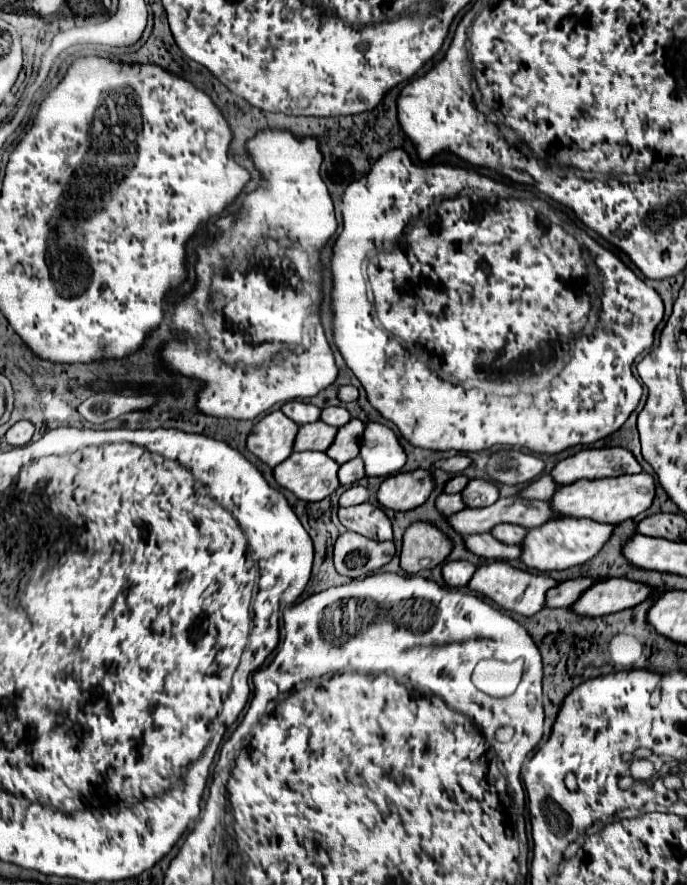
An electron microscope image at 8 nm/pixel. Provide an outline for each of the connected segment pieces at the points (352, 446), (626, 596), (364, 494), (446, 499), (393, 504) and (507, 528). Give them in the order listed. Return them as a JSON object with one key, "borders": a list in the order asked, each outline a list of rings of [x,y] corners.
{"borders":[[[[352,419],[344,427],[340,427],[334,443],[326,451],[328,457],[338,461],[340,465],[358,457],[358,449],[362,445],[362,433],[364,433],[364,423],[360,419]]],[[[608,579],[592,585],[570,609],[576,611],[578,615],[598,617],[634,607],[654,593],[656,589],[650,589],[650,585],[642,585],[638,581]]],[[[352,485],[348,491],[342,493],[342,497],[340,497],[340,505],[342,505],[342,507],[348,507],[348,505],[360,505],[360,503],[366,503],[368,497],[370,497],[368,487]]],[[[442,493],[438,499],[436,499],[436,507],[444,513],[444,515],[454,515],[456,511],[464,509],[464,501],[462,501],[462,495],[456,493],[456,495],[446,495]]],[[[414,469],[406,473],[390,475],[378,489],[378,501],[382,507],[394,511],[410,511],[426,503],[434,489],[434,477],[428,469]]],[[[500,523],[492,529],[492,535],[502,541],[502,543],[508,543],[508,545],[518,545],[524,541],[526,537],[526,529],[520,527],[520,525],[512,525],[512,523]]]]}

